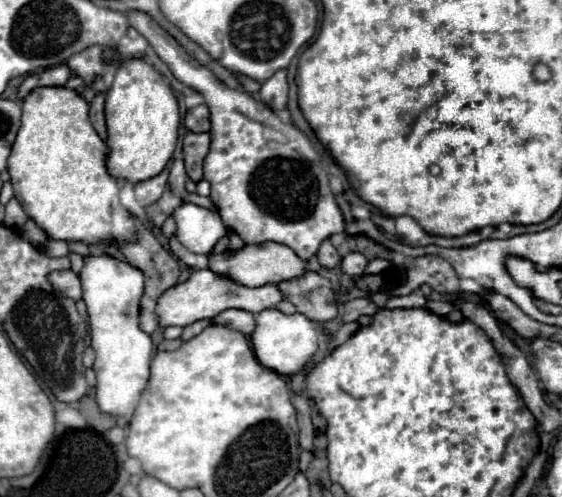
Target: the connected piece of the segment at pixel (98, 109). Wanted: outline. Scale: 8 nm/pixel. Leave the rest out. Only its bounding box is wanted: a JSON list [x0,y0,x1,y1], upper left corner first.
[90,94,106,140]

